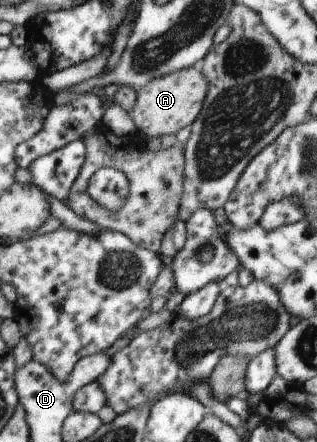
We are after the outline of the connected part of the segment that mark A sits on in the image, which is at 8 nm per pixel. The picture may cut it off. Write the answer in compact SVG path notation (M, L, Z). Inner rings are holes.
M192 66L149 80L146 86L136 90L135 104L128 112L138 137L143 140L163 134L175 135L179 129L193 123L201 114L208 86L206 77Z

